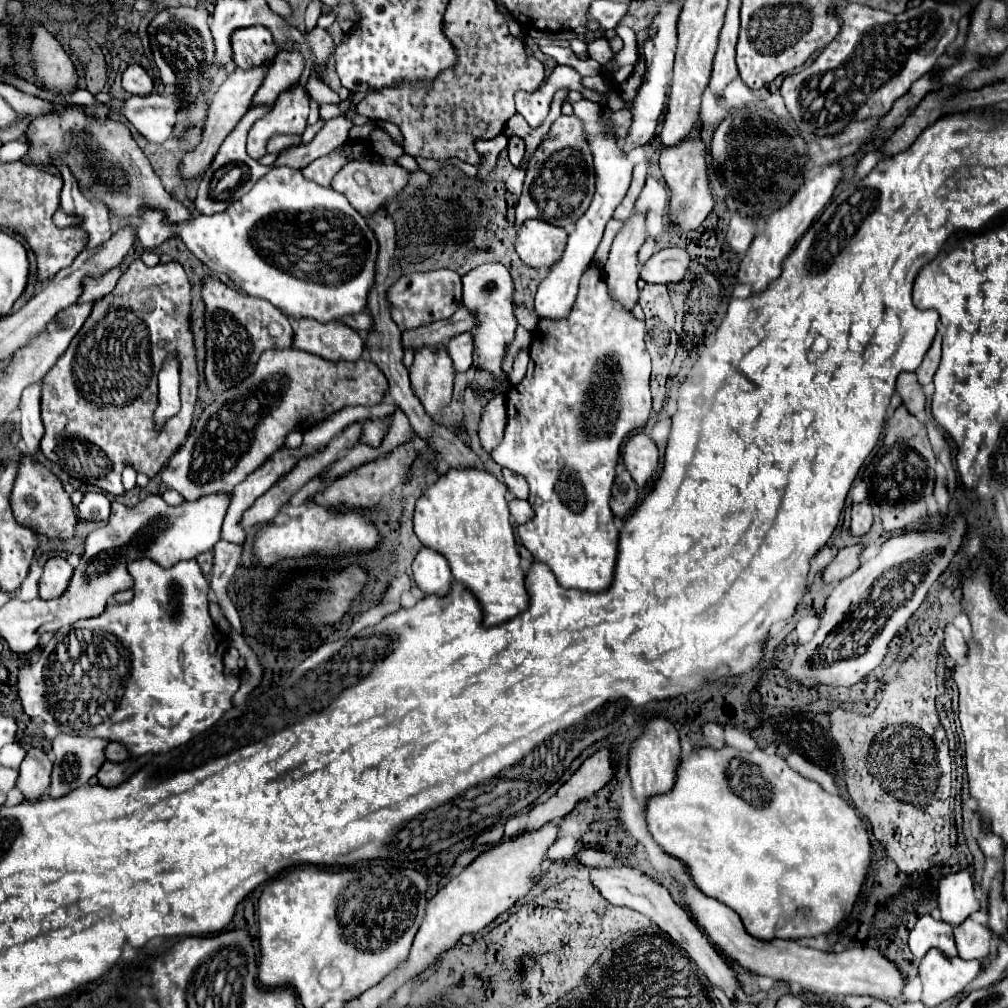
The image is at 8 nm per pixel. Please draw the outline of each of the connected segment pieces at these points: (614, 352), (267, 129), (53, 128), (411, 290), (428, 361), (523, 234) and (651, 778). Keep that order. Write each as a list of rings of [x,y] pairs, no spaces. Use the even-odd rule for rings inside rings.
[[[588,267],[586,273],[582,275],[580,281],[580,291],[576,297],[576,303],[570,311],[570,315],[558,323],[538,323],[534,329],[532,345],[530,345],[530,365],[526,377],[510,387],[510,395],[506,395],[506,405],[508,405],[508,423],[506,423],[506,435],[502,443],[492,451],[492,457],[498,465],[508,467],[510,471],[524,475],[524,479],[530,485],[530,495],[528,501],[532,503],[536,515],[530,523],[518,527],[518,535],[522,545],[534,555],[536,561],[542,561],[544,565],[550,567],[550,571],[556,575],[556,581],[564,589],[578,589],[578,591],[588,591],[588,593],[600,593],[606,591],[612,581],[614,581],[614,569],[616,569],[616,557],[618,557],[618,539],[620,539],[620,529],[614,523],[614,513],[610,509],[610,491],[616,479],[616,465],[620,461],[620,445],[624,437],[630,431],[636,431],[646,425],[652,409],[652,395],[650,395],[650,355],[644,345],[644,321],[638,321],[632,313],[624,311],[618,303],[614,303],[608,297],[606,283],[602,271],[596,267]]]
[[[300,83],[282,91],[274,109],[266,117],[258,119],[248,131],[248,145],[246,145],[248,155],[252,159],[260,159],[266,153],[264,147],[270,135],[276,135],[276,133],[302,135],[306,129],[308,105],[310,105],[310,95]]]
[[[72,105],[62,113],[50,111],[46,115],[32,117],[24,133],[28,159],[34,165],[42,167],[52,165],[52,161],[56,159],[60,159],[62,163],[66,161],[70,171],[78,179],[80,191],[88,199],[102,201],[112,215],[126,217],[126,213],[130,213],[130,217],[140,217],[140,213],[144,213],[142,207],[150,207],[166,211],[166,219],[174,225],[186,221],[190,217],[188,209],[164,191],[150,161],[132,139],[128,127],[112,117],[106,117],[104,121],[94,117],[90,119],[90,115],[86,115],[82,109],[84,105]]]
[[[450,269],[402,275],[388,289],[388,299],[392,303],[392,319],[402,331],[426,327],[434,321],[448,319],[462,305],[462,279],[456,271],[450,271]]]
[[[424,347],[410,367],[410,383],[424,411],[434,419],[452,399],[454,367],[444,347]]]
[[[530,219],[522,223],[516,237],[516,251],[520,259],[534,267],[552,267],[562,257],[568,233],[562,227],[542,223],[540,219]]]
[[[656,717],[656,719],[648,721],[648,727],[646,727],[644,735],[638,737],[632,743],[630,755],[628,755],[628,773],[630,773],[632,789],[634,789],[634,795],[640,803],[642,813],[646,811],[648,799],[672,791],[670,787],[674,787],[674,783],[676,783],[676,773],[678,773],[680,759],[682,759],[680,741],[678,741],[678,733],[676,733],[674,725],[666,719],[662,719],[662,717]]]

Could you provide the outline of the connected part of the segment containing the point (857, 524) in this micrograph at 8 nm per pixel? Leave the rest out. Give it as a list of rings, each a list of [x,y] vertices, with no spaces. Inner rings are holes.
[[[860,503],[852,507],[852,535],[862,537],[872,527],[872,509],[868,503]]]

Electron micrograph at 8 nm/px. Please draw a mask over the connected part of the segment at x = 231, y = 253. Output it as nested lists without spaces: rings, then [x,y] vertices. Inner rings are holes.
[[[272,167],[258,183],[226,211],[202,215],[202,263],[214,273],[226,273],[230,281],[250,297],[266,299],[294,319],[310,317],[320,323],[338,321],[362,313],[376,279],[378,241],[366,219],[342,197],[320,187],[290,167]]]

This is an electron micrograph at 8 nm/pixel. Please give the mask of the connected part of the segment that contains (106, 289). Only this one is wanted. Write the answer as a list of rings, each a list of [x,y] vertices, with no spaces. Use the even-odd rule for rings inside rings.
[[[118,266],[106,271],[106,273],[102,273],[100,277],[86,277],[82,281],[82,295],[78,297],[76,303],[78,305],[80,303],[92,303],[92,301],[108,295],[114,289],[120,275],[122,275],[122,271]]]

